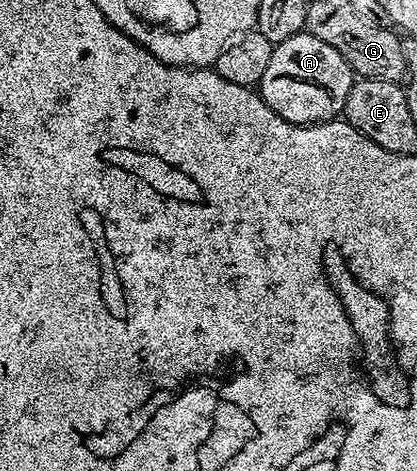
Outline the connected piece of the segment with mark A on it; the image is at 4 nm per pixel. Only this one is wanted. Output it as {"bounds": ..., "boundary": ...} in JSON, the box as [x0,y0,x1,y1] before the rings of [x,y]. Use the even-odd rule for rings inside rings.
{"bounds":[257,33,355,123],"boundary":[[[300,33],[272,46],[265,77],[261,77],[257,90],[269,109],[285,121],[326,123],[343,115],[343,106],[355,81],[350,65],[333,45],[325,45],[325,41],[317,37]]]}

